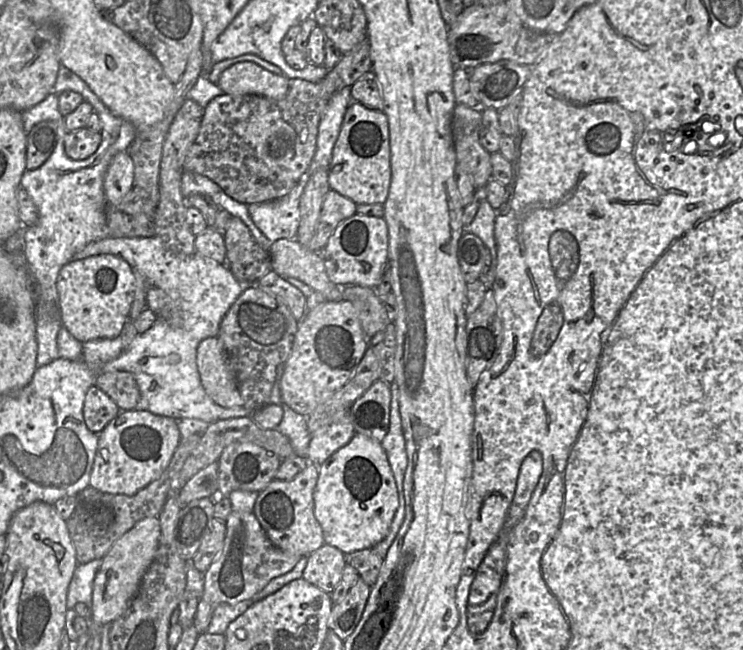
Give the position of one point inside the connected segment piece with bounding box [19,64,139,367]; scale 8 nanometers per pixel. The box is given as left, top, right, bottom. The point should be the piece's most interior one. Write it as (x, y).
(68, 194)

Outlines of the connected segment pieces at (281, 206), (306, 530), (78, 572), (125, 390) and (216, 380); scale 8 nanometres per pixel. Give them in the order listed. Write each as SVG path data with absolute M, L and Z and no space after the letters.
M303 173L291 191L278 199L250 204L249 215L270 243L295 239L300 222L300 198L310 175Z
M308 463L291 481L272 480L258 493L252 512L276 547L301 558L308 557L325 544L322 528L314 516L313 492L318 475L319 467Z
M95 559L76 567L67 594L67 608L73 609L77 603L91 604L93 583L102 564L102 559Z
M128 372L100 373L95 386L110 397L120 411L132 411L140 400L138 385L132 374Z
M217 337L199 343L196 363L201 384L214 403L227 409L244 406L227 354Z

